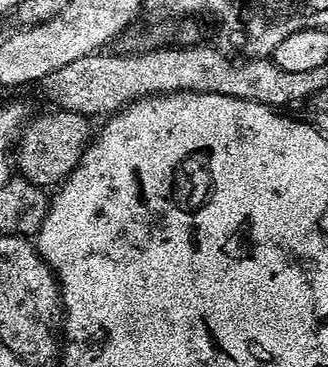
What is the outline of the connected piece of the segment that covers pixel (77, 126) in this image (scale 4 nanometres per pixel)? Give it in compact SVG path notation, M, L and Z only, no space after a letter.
M58 107L50 111L52 113L39 113L35 118L32 116L24 124L17 140L18 176L42 187L54 186L74 171L76 165L82 161L83 150L87 148L93 133L93 125L91 129L90 123L87 122L90 120L84 114Z

